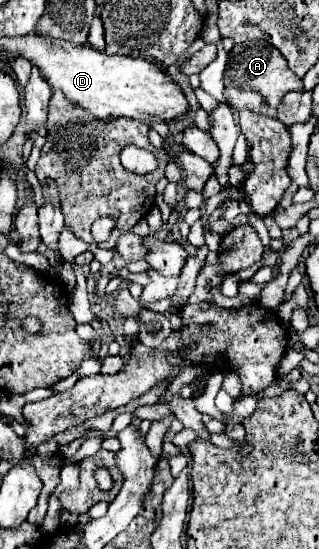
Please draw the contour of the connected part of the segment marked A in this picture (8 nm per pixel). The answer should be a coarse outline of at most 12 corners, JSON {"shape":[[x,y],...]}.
{"shape":[[269,41],[229,51],[225,85],[269,105],[303,89]]}

